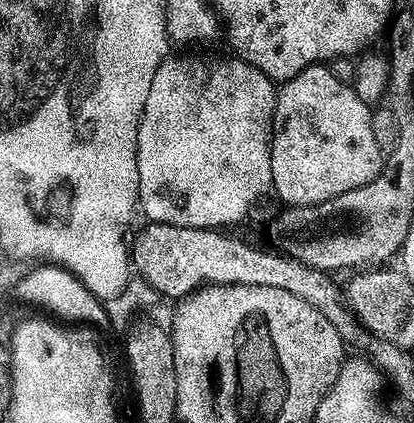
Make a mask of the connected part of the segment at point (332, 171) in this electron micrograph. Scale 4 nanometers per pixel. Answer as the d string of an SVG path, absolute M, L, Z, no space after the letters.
M315 64L304 68L296 76L292 76L288 81L281 83L278 90L278 99L274 109L274 128L270 135L270 167L272 168L272 180L270 181L273 193L278 193L278 198L287 207L295 206L318 206L321 202L327 202L329 198L340 196L344 192L352 192L352 188L364 188L364 184L372 184L376 176L382 170L384 155L379 145L376 144L375 133L372 132L372 110L356 96L353 86L342 84L332 76L329 65Z

